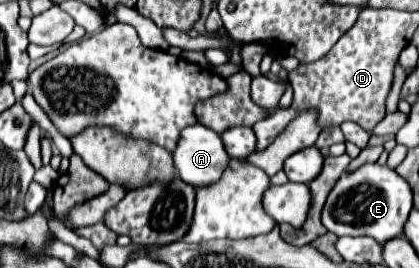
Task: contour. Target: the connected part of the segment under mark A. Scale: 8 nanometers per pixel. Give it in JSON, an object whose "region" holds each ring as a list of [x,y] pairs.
{"region":[[[203,124],[183,128],[171,156],[177,176],[195,188],[217,182],[229,164],[221,136]]]}

